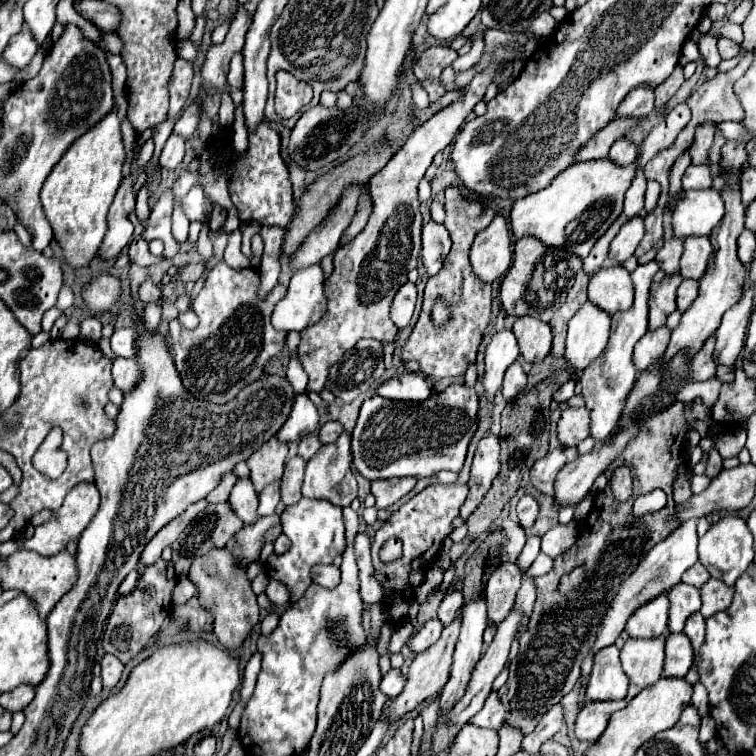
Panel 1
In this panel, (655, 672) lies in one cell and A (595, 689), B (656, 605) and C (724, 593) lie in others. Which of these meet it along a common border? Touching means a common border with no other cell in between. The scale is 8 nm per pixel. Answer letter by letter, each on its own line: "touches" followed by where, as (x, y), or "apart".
A: touches (625, 673)
B: touches (648, 637)
C: apart

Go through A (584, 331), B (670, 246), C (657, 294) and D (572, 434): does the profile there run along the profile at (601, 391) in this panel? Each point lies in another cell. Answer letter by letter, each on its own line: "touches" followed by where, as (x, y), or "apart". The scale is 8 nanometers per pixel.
A: touches (605, 346)
B: touches (657, 263)
C: touches (648, 306)
D: touches (589, 419)

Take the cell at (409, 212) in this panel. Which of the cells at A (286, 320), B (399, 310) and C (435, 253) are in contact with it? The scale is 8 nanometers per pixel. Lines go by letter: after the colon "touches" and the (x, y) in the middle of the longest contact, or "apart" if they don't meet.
A: touches (326, 308)
B: touches (391, 306)
C: touches (420, 240)

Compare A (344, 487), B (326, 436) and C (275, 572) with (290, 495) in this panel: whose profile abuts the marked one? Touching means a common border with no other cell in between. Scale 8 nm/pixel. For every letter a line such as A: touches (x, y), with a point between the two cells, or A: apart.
A: touches (302, 479)
B: apart
C: touches (294, 503)

